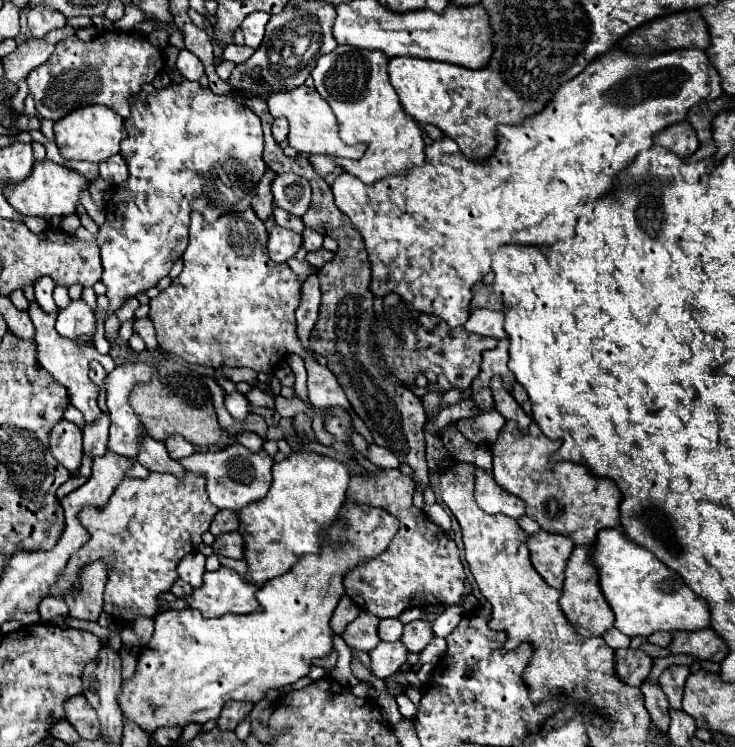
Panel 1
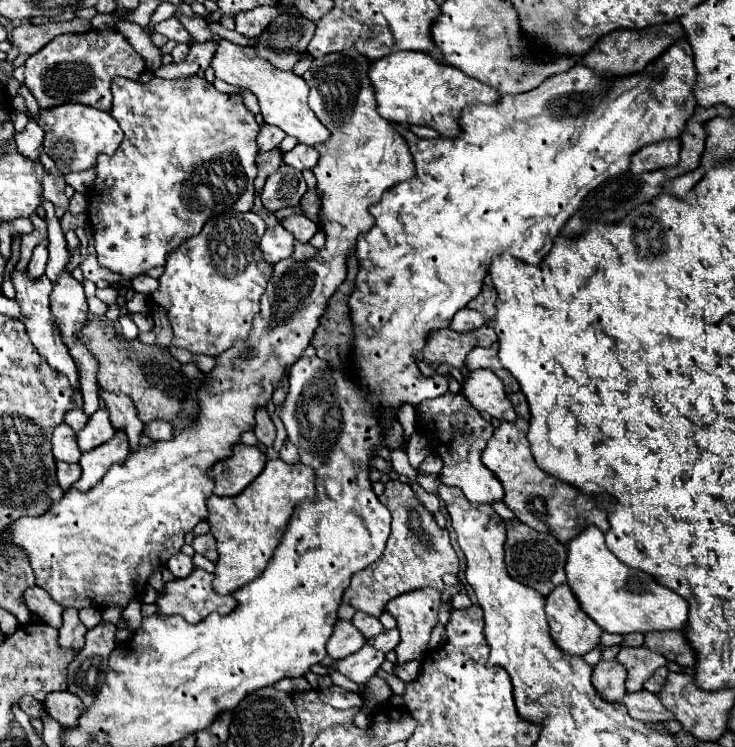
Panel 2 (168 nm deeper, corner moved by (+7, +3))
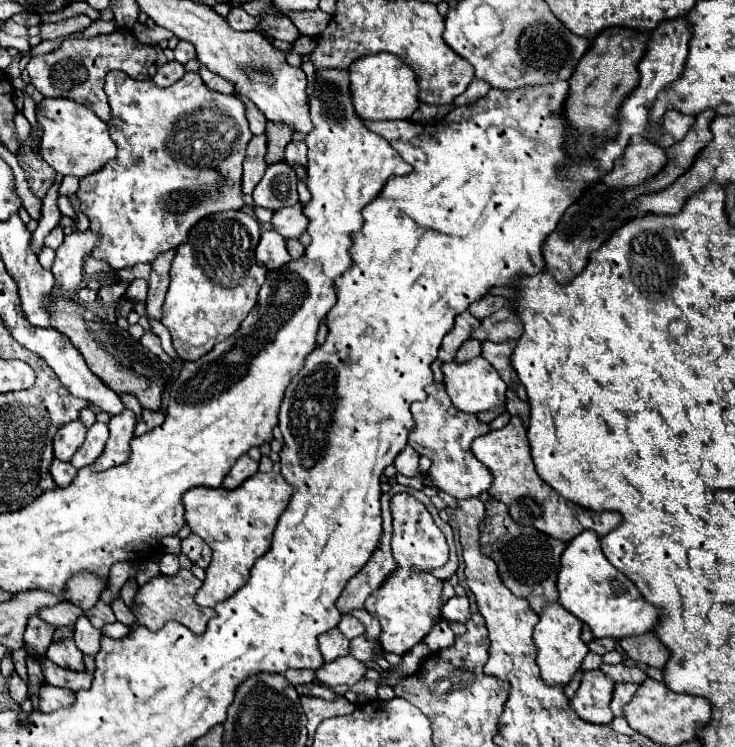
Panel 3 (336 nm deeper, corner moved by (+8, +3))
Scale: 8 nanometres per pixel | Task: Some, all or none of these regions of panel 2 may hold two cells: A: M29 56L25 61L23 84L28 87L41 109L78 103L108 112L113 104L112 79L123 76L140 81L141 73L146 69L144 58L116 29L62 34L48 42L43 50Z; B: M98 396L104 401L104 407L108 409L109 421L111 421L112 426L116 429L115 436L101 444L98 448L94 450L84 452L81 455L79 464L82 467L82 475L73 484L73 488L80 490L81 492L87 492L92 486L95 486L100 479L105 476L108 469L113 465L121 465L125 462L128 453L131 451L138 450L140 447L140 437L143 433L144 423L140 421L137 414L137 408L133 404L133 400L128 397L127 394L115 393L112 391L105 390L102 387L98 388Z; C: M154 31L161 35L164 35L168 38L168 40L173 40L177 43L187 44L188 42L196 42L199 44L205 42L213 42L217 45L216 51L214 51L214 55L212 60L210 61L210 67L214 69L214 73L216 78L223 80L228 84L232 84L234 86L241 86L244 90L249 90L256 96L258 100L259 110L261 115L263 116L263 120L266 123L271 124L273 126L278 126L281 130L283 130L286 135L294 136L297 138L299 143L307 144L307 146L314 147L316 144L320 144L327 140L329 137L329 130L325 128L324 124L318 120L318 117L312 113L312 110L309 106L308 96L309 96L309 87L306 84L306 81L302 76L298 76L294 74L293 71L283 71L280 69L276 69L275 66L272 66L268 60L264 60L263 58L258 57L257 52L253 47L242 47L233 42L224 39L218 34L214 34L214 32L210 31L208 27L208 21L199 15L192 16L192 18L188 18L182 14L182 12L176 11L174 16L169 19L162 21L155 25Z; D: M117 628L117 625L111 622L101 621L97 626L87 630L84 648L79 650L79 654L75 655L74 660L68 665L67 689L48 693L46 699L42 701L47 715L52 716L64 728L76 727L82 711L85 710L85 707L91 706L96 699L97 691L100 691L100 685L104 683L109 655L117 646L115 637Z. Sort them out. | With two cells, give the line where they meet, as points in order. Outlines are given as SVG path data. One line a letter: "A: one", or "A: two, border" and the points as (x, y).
A: one
B: two, border (116, 429), (121, 428), (124, 431), (131, 450)
C: two, border (174, 15), (184, 28), (192, 40)
D: two, border (66, 689), (74, 693), (84, 707)

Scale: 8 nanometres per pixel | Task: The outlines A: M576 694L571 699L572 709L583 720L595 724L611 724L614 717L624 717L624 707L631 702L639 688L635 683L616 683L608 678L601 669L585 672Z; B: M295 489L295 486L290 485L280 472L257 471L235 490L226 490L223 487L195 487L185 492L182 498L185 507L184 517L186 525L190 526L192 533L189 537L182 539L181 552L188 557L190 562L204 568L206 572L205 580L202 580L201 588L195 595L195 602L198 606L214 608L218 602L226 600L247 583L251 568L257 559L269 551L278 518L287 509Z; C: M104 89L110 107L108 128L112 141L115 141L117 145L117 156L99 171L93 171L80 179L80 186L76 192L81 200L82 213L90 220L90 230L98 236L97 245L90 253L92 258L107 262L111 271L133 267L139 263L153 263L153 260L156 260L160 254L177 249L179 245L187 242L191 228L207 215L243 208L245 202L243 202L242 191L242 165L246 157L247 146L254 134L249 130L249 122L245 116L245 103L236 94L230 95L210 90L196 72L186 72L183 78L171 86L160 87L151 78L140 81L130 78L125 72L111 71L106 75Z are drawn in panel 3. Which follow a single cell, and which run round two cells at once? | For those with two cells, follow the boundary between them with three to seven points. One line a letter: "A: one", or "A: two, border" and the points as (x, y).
A: two, border (615, 682), (609, 705), (614, 716)
B: two, border (192, 533), (196, 533), (211, 550), (211, 559), (206, 569)
C: one

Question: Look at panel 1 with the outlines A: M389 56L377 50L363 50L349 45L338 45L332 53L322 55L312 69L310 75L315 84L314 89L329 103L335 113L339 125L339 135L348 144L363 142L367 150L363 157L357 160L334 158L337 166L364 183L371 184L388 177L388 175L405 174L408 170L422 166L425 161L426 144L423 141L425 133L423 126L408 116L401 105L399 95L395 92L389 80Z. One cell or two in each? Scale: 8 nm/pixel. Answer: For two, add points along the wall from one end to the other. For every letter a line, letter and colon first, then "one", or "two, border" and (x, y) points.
A: one

